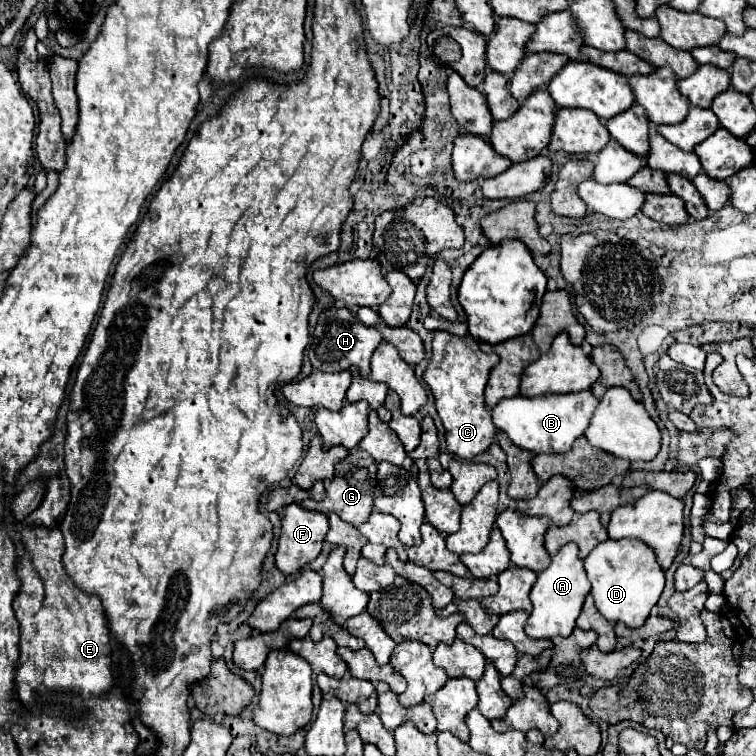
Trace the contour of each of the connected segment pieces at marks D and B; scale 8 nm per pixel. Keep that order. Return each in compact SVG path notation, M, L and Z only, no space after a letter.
M609 538L597 544L585 558L585 572L601 616L609 622L623 622L629 628L639 628L645 624L651 608L657 604L665 588L665 576L653 556L653 550L649 550L649 546L645 546L641 540Z
M589 390L579 394L551 394L539 398L523 398L515 396L509 400L499 402L491 414L493 424L507 432L515 446L529 450L529 452L567 452L573 442L585 432L589 420L597 408L599 400L593 398Z

